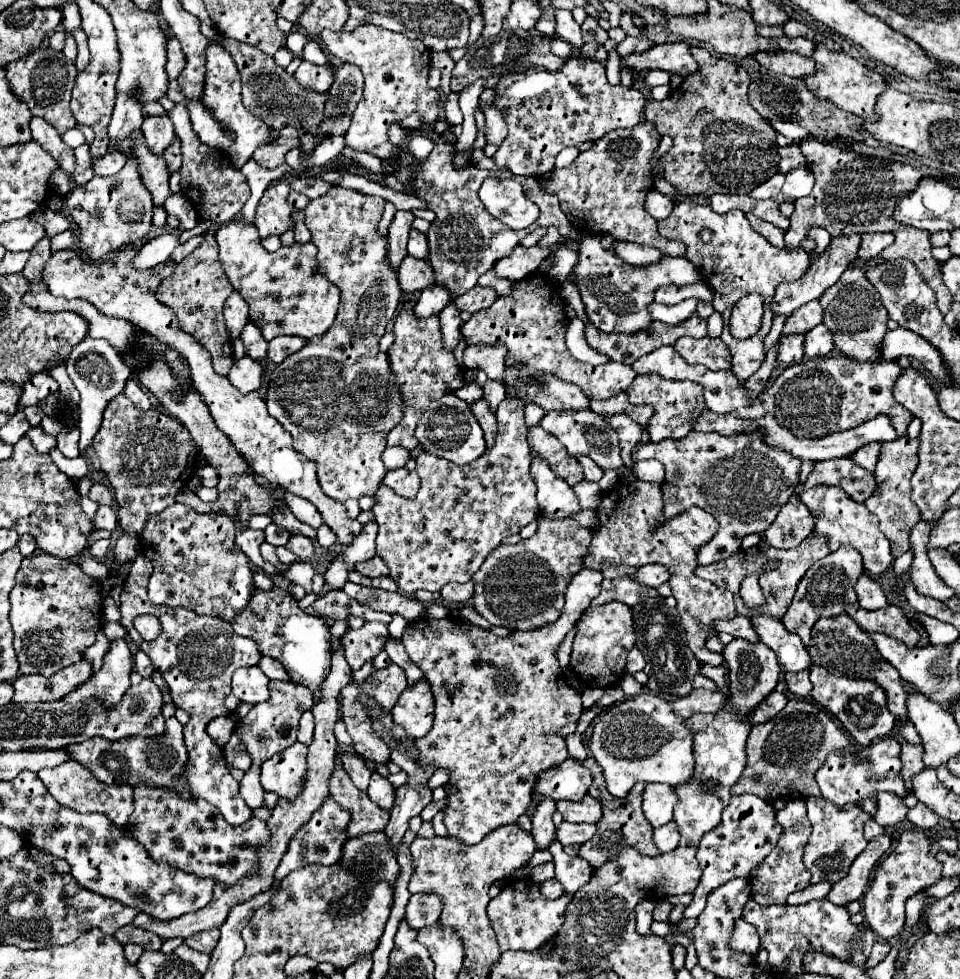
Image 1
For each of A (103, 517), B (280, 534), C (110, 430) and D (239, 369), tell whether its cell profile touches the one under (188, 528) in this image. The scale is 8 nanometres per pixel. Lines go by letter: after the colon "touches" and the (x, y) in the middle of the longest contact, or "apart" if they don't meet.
A: apart
B: apart
C: touches (153, 513)
D: apart

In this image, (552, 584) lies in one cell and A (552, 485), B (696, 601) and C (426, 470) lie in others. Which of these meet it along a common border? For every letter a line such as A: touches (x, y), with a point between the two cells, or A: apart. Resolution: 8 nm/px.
A: touches (553, 518)
B: touches (589, 549)
C: touches (484, 560)

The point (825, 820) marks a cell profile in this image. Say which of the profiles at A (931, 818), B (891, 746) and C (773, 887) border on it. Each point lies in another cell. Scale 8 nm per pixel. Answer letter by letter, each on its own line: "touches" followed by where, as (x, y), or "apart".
A: apart
B: touches (836, 804)
C: touches (807, 842)

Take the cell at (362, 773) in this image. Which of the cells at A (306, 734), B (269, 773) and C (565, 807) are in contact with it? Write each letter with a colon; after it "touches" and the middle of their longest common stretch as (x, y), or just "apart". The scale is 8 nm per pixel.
A: apart
B: apart
C: apart

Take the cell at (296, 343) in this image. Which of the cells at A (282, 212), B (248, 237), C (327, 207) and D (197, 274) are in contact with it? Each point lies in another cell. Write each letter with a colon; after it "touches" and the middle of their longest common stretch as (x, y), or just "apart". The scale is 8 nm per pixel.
A: apart
B: touches (289, 335)
C: touches (291, 354)
D: apart

